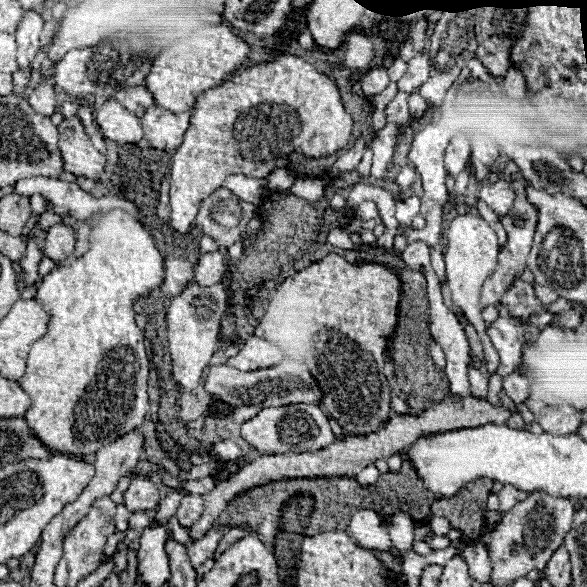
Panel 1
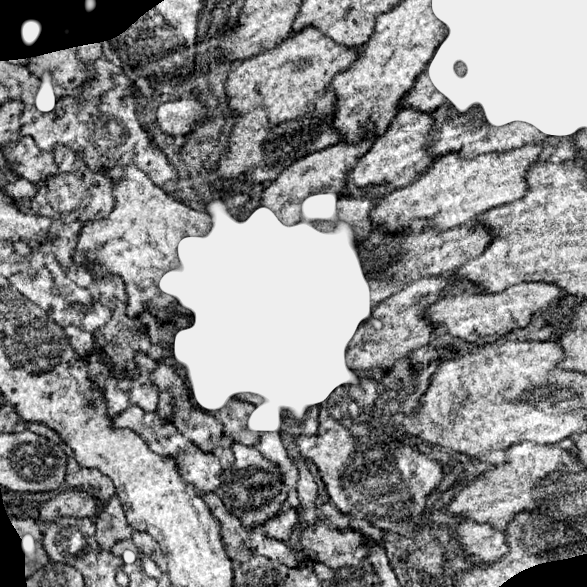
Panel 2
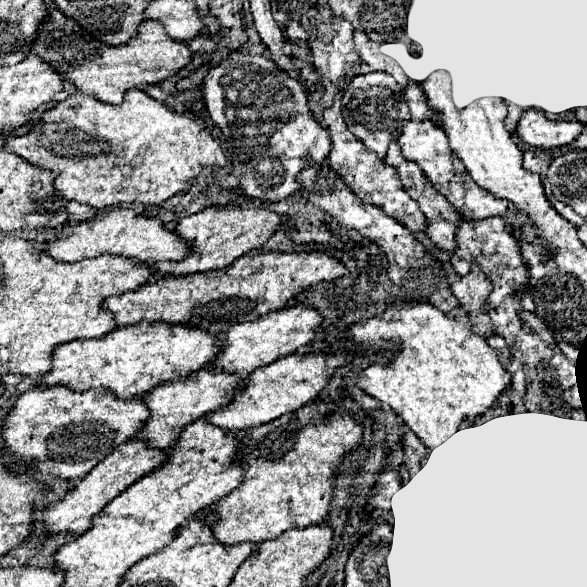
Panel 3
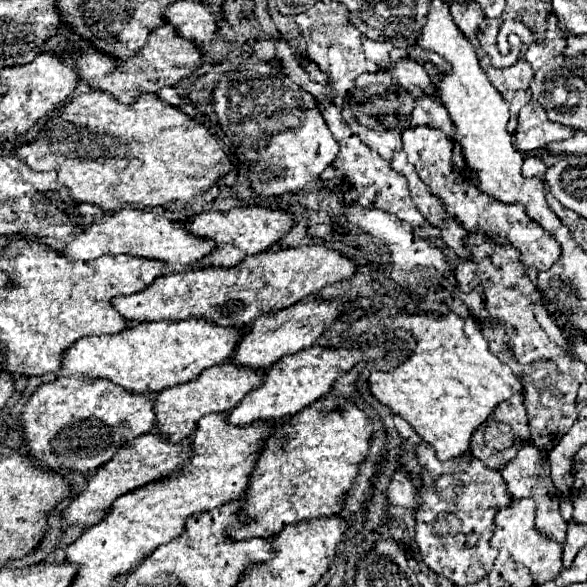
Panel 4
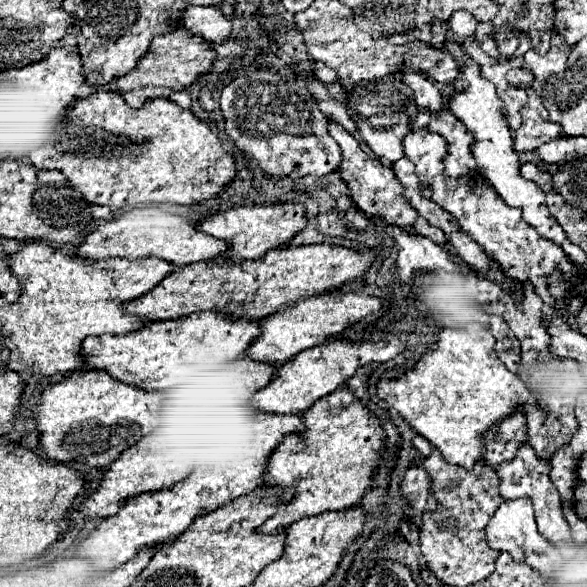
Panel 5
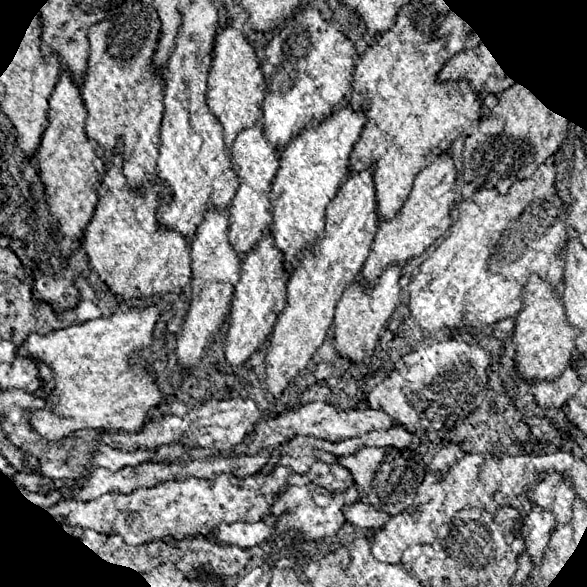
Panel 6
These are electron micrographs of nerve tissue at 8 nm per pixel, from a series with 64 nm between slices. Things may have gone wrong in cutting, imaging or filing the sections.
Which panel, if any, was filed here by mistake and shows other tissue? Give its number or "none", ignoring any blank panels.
1

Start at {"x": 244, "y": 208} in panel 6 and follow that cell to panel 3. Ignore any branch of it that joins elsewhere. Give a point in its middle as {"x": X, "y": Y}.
{"x": 173, "y": 406}

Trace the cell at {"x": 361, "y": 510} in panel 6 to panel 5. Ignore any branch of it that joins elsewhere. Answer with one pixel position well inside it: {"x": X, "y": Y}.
{"x": 426, "y": 95}

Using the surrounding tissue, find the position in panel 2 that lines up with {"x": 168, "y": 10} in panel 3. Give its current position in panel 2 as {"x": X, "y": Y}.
{"x": 472, "y": 547}

